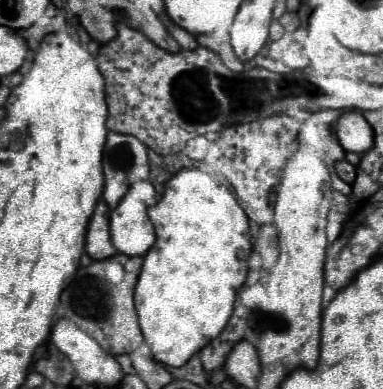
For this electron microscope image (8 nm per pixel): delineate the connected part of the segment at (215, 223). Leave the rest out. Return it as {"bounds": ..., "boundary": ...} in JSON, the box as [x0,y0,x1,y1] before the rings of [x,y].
{"bounds":[135,167,253,367],"boundary":[[[195,167],[181,169],[167,181],[163,197],[149,209],[149,219],[155,225],[157,241],[143,257],[143,269],[135,287],[135,309],[153,357],[163,365],[181,367],[223,331],[233,313],[235,295],[247,279],[247,259],[253,249],[249,219],[223,181]]]}

